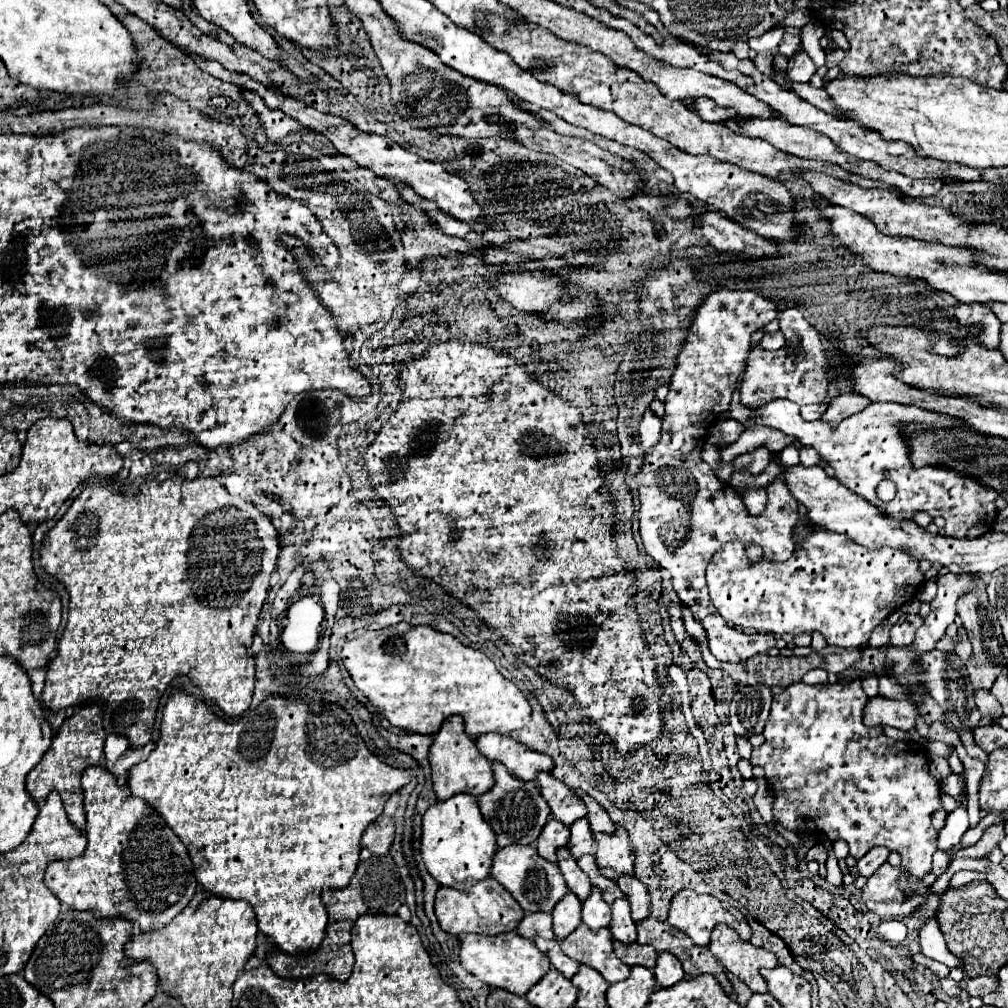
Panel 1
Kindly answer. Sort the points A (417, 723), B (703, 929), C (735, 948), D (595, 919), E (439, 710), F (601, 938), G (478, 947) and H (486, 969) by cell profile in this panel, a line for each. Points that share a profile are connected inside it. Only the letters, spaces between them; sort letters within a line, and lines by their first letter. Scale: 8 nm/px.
A E
B
C
D
F
G H

